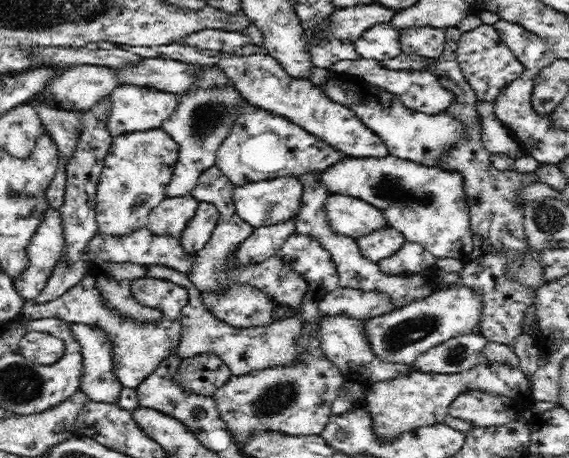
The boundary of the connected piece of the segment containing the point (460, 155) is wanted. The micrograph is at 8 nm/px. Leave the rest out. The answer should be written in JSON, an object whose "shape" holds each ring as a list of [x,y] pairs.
{"shape":[[[456,25],[443,28],[444,46],[441,55],[436,58],[435,74],[441,84],[455,93],[457,103],[453,103],[444,112],[449,119],[456,121],[460,128],[456,133],[456,140],[447,144],[436,158],[428,165],[448,172],[460,173],[462,190],[470,217],[473,249],[465,260],[461,279],[464,284],[481,290],[484,294],[486,311],[482,324],[482,335],[489,341],[497,341],[510,346],[513,338],[521,333],[521,321],[527,307],[534,303],[535,296],[529,296],[529,291],[523,290],[519,284],[509,281],[503,275],[503,262],[507,256],[513,257],[521,249],[523,239],[523,214],[514,207],[514,191],[523,183],[535,180],[533,172],[517,173],[512,169],[501,171],[493,166],[491,152],[485,149],[482,140],[482,125],[479,112],[476,110],[476,94],[471,82],[463,75],[463,70],[457,61],[457,48],[463,33]]]}

